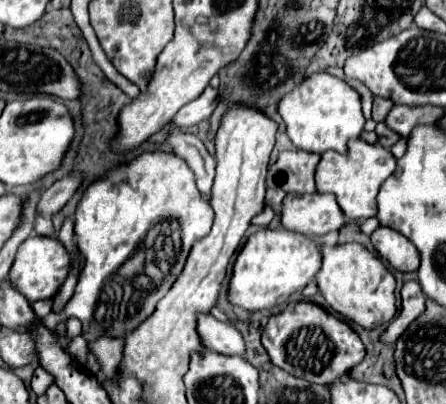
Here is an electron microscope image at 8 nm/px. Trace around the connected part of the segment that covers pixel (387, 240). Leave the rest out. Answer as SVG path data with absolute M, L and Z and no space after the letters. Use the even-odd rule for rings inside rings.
M378 227L372 235L372 245L378 251L382 259L386 259L394 269L402 273L416 271L420 267L420 255L418 249L396 229L390 227Z

